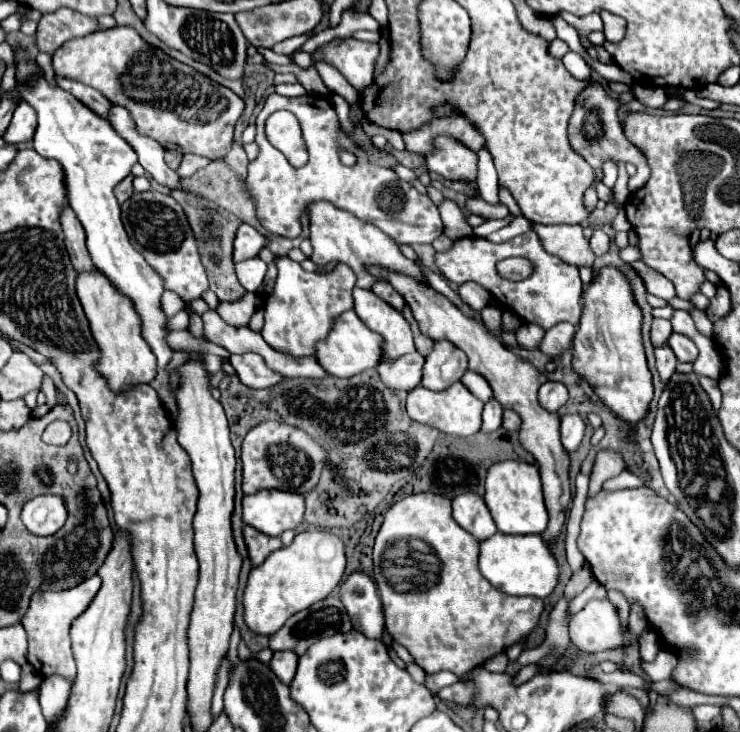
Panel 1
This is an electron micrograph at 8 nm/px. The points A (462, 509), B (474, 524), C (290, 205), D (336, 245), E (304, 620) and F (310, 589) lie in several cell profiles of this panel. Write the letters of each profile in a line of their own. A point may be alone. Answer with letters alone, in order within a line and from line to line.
A B
C
D
E
F

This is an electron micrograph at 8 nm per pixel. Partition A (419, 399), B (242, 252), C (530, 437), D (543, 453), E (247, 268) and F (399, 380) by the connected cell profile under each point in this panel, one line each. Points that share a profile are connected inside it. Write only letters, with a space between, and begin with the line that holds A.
A
B
C D
E
F

